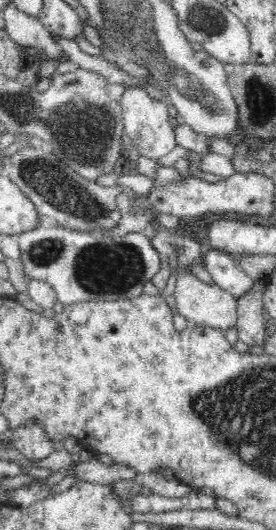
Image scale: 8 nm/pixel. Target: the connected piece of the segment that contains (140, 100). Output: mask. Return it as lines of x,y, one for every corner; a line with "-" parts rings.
127,86
120,100
124,132
141,157
158,160
175,147
177,140
167,112
167,101
155,100
142,88

